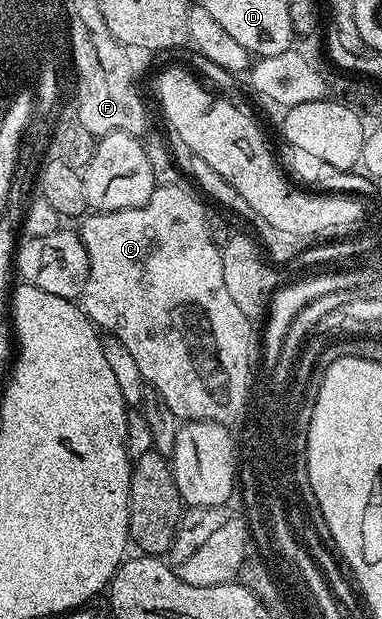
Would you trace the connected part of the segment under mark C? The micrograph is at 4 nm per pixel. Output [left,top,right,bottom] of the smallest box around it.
[78,184,258,422]

